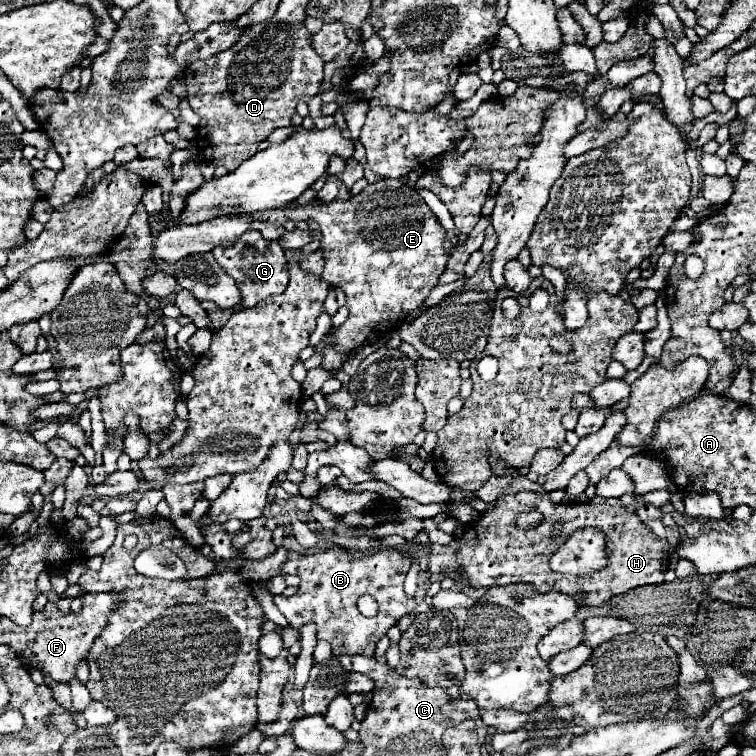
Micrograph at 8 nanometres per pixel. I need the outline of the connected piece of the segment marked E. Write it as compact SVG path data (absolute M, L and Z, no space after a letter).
M383 178L369 184L349 200L335 200L333 204L305 204L297 208L277 208L255 212L253 218L279 222L285 220L315 220L321 226L325 270L321 278L337 284L347 294L349 316L339 328L331 328L323 340L313 346L321 356L333 348L349 354L359 346L375 344L379 338L397 330L405 316L417 310L439 276L445 272L445 228L431 208L423 202L415 188L401 180Z

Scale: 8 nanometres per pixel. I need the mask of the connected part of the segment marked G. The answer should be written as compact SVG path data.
M257 230L245 232L229 248L213 248L213 254L215 254L215 260L229 272L229 276L237 282L237 286L241 290L243 304L237 306L235 310L251 308L257 302L261 302L263 298L281 294L287 288L289 274L287 274L287 262L285 262L283 248L275 240L265 240L261 236L261 232L257 232Z

